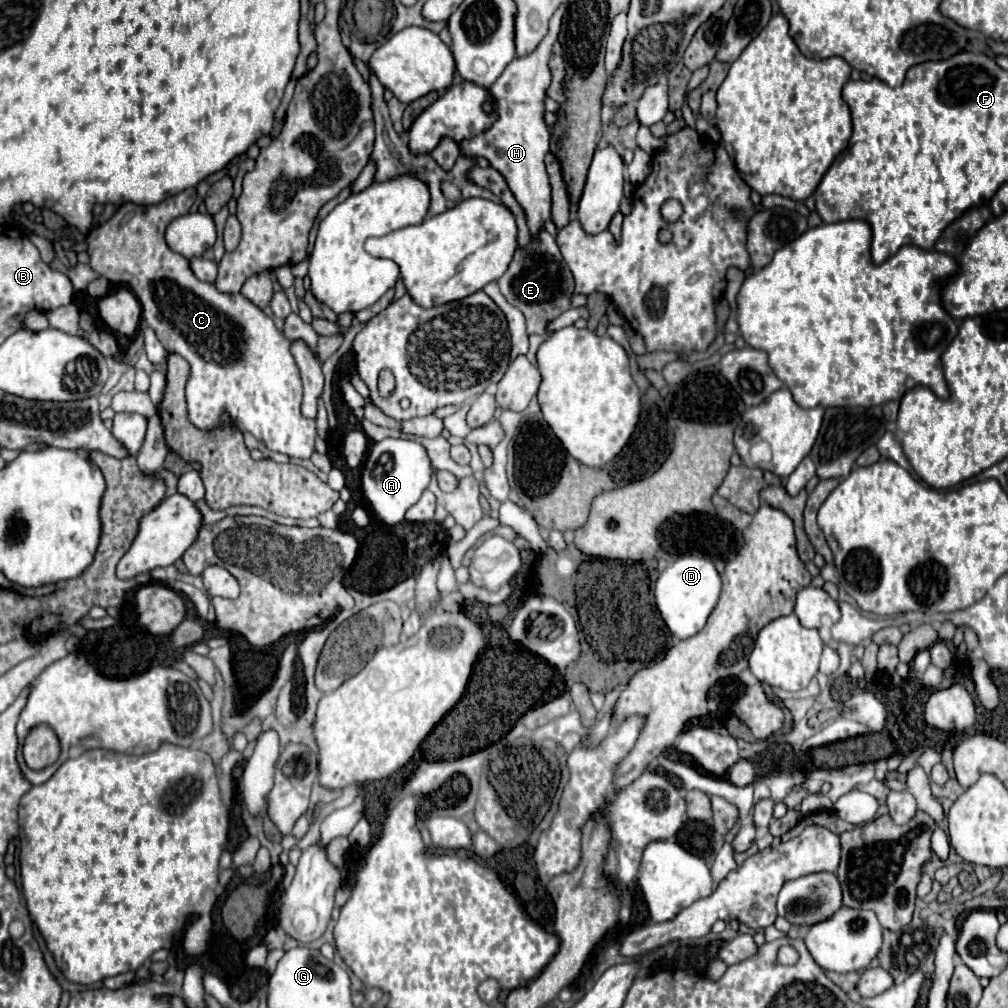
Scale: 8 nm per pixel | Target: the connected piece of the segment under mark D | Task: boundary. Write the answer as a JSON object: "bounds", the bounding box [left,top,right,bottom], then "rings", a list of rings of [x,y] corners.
{"bounds":[654,554,722,638],"rings":[[[684,554],[680,558],[676,558],[676,562],[666,566],[662,570],[662,574],[658,576],[654,596],[656,596],[656,606],[658,606],[666,626],[670,628],[670,632],[676,638],[690,638],[690,636],[698,634],[704,628],[710,612],[714,610],[714,606],[718,602],[720,588],[722,588],[720,574],[718,574],[714,562],[706,556]]]}

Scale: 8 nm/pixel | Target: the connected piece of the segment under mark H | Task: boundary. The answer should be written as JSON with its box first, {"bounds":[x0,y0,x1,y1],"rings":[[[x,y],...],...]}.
{"bounds":[460,2,568,240],"rings":[[[568,2],[560,4],[558,10],[552,14],[548,34],[542,38],[536,50],[530,52],[528,56],[514,58],[506,66],[502,76],[490,86],[492,96],[498,100],[498,114],[500,114],[498,122],[494,122],[492,128],[484,132],[482,136],[464,140],[460,144],[462,154],[466,154],[468,158],[484,156],[490,162],[490,166],[504,176],[514,198],[518,200],[520,208],[526,214],[526,224],[534,240],[538,240],[540,232],[544,230],[544,224],[550,220],[550,214],[552,214],[552,186],[550,186],[546,164],[544,164],[544,158],[550,150],[552,134],[544,122],[544,98],[552,82],[552,72],[548,62],[552,58],[552,46],[558,40],[566,8],[568,8]]]}

